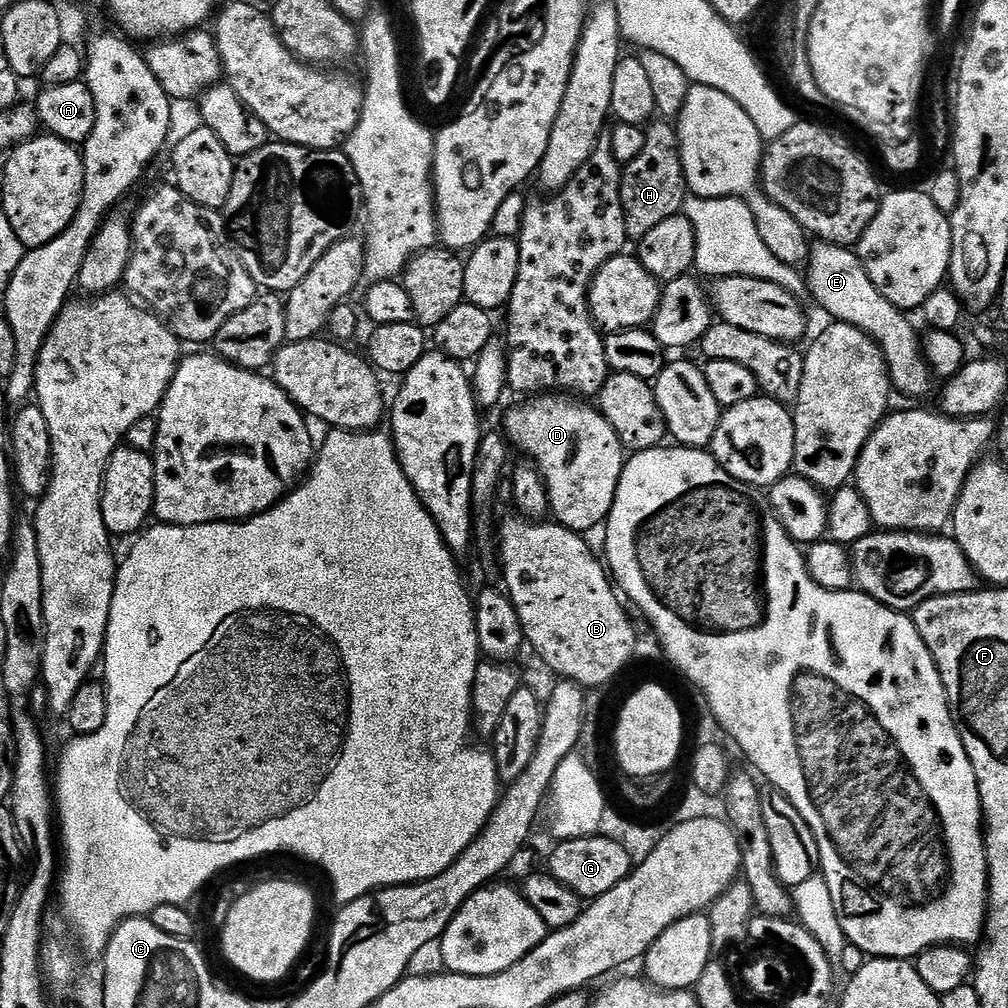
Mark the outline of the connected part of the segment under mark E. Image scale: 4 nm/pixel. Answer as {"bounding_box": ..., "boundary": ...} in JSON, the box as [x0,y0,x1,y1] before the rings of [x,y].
{"bounding_box":[806,242,933,396],"boundary":[[[816,242],[811,245],[806,261],[806,283],[811,299],[816,299],[833,317],[833,321],[860,328],[880,346],[888,364],[891,387],[908,396],[924,396],[932,388],[933,373],[924,355],[922,336],[907,320],[905,313],[896,308],[870,282],[864,264],[851,247]]]}

